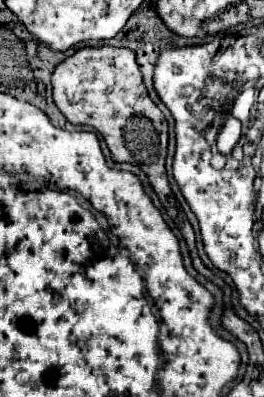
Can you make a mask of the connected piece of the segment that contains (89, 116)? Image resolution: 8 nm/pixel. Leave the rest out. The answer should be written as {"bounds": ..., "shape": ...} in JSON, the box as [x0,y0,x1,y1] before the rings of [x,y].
{"bounds":[52,46,168,172],"shape":[[[86,46],[56,66],[52,74],[54,102],[70,124],[96,128],[116,162],[140,164],[144,172],[166,172],[168,122],[150,100],[136,64],[135,52],[114,46]]]}

